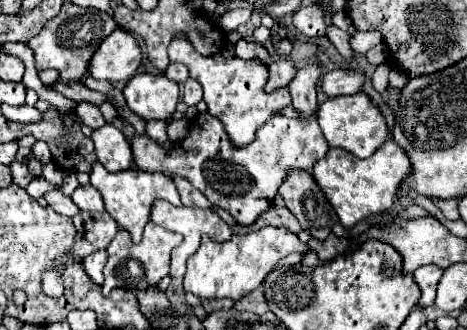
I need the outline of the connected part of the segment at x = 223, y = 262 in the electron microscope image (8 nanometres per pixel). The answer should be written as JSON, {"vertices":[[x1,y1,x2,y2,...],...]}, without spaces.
{"vertices":[[267,226,245,236,231,236,231,240,217,244,209,236,201,240,199,250,187,260,187,272,183,278,185,292,199,296,201,300,231,298,233,302,245,298,249,292,257,290,265,276,277,266,281,258,291,252,309,252,309,246,299,242,295,234,287,228]]}

